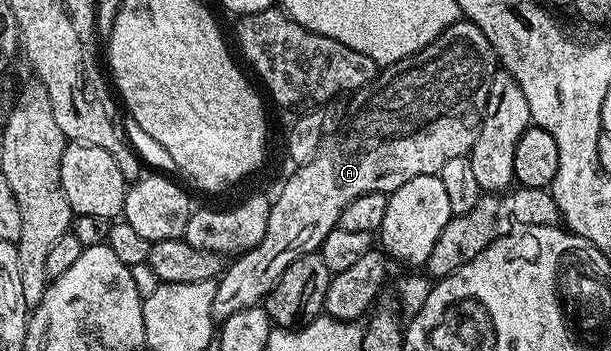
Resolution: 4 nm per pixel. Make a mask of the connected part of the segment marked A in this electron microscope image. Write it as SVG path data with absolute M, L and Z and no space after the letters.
M461 20L450 24L450 28L442 31L439 38L431 42L426 48L419 50L418 53L413 54L411 58L404 58L401 62L395 62L394 64L383 67L370 85L363 86L362 89L355 91L353 98L356 99L352 102L352 115L345 120L344 127L337 134L329 133L325 137L324 143L321 144L316 158L307 162L305 166L295 167L291 171L293 174L285 180L284 187L280 190L280 195L277 198L273 197L271 199L272 207L270 208L270 220L266 224L266 236L262 236L262 240L257 246L250 248L244 254L233 257L227 263L224 273L220 275L216 282L214 308L212 309L213 319L221 324L236 312L242 312L243 309L250 309L252 307L259 307L274 288L274 284L278 284L278 276L282 276L282 272L286 272L286 268L290 268L290 264L294 264L294 260L298 260L307 254L315 254L319 251L320 245L324 243L329 232L339 227L342 208L346 208L346 204L350 204L350 200L354 200L358 196L366 196L366 192L378 192L379 194L389 195L393 190L401 188L402 184L415 177L426 176L427 174L439 174L442 164L446 164L446 160L465 157L471 151L474 140L480 131L480 122L484 119L484 109L486 108L486 96L490 96L490 84L494 80L497 69L498 59L496 53L490 44L490 40L486 40L486 36L482 36L482 28L478 28L474 23L467 20Z

